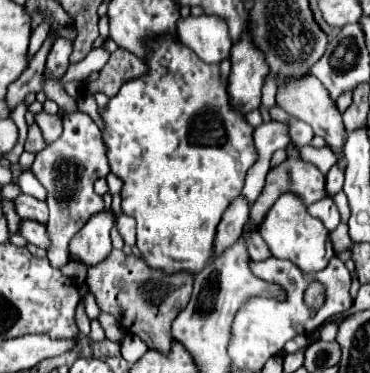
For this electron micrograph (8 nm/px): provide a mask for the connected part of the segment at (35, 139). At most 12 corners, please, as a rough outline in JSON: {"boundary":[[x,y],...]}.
{"boundary":[[38,125],[28,129],[24,149],[38,153],[46,147]]}

